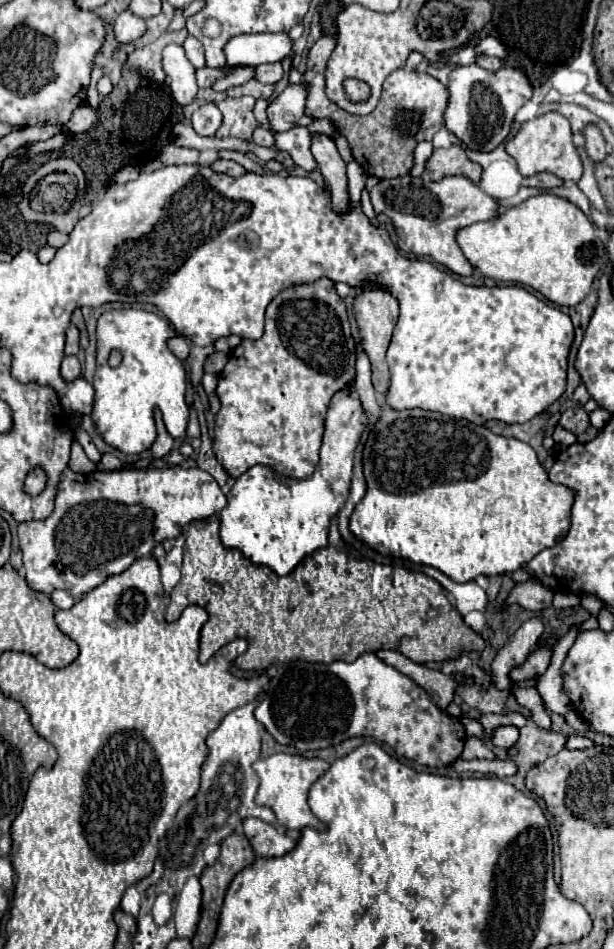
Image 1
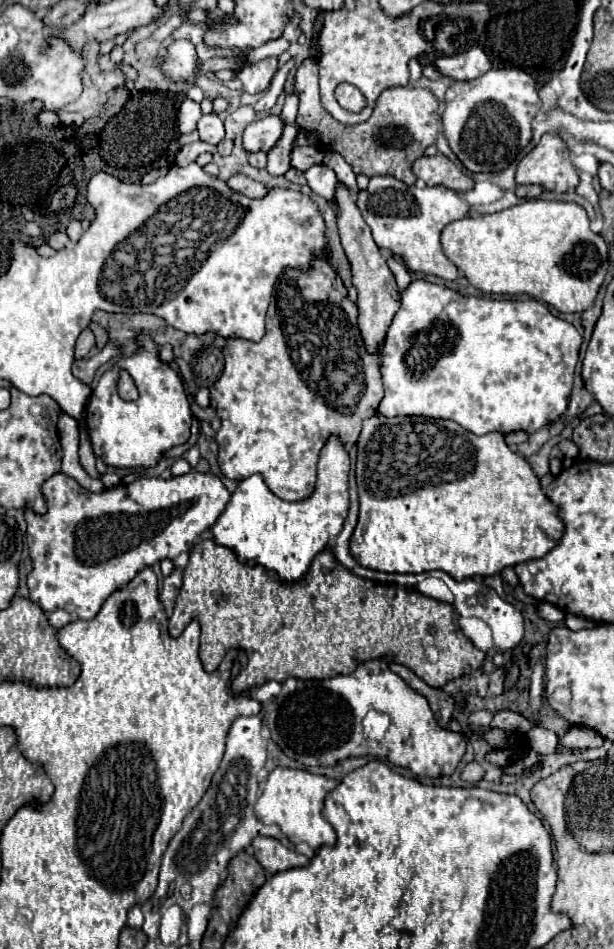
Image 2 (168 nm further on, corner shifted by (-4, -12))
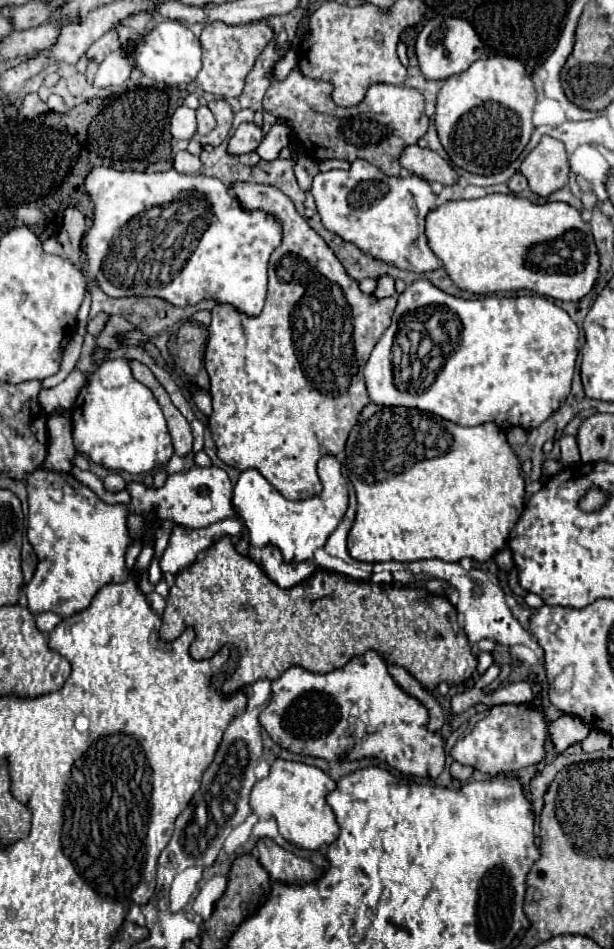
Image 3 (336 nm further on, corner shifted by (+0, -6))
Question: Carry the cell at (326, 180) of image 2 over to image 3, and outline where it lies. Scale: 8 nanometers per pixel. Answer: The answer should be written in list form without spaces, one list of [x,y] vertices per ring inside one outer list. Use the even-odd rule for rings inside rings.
[[[353,160],[349,170],[319,172],[313,178],[311,194],[315,196],[317,212],[321,216],[323,226],[329,232],[335,232],[337,236],[341,236],[345,242],[355,244],[359,250],[363,250],[371,258],[397,266],[401,270],[411,270],[411,272],[419,272],[419,274],[437,270],[441,266],[441,262],[435,258],[435,254],[427,246],[427,236],[425,236],[425,216],[437,206],[437,196],[431,190],[427,180],[423,180],[419,176],[391,178],[365,160]]]

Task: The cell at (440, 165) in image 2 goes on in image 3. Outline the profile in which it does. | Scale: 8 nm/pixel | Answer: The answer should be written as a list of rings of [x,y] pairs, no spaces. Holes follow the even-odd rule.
[[[417,144],[405,146],[399,162],[405,170],[409,170],[411,174],[417,174],[429,182],[441,182],[441,184],[457,182],[455,170],[437,152],[433,152],[429,148],[419,148]]]

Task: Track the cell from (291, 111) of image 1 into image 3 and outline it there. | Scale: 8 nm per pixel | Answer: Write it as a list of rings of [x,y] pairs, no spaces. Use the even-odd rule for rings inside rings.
[[[245,122],[241,124],[235,134],[231,136],[229,144],[227,144],[227,154],[231,156],[241,156],[241,154],[247,154],[247,152],[253,152],[259,142],[263,140],[263,132],[261,128],[257,128],[253,122]]]

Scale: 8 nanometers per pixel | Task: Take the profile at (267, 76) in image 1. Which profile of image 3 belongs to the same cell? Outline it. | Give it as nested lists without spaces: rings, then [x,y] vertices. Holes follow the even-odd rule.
[[[253,20],[247,24],[225,24],[225,22],[207,22],[203,32],[201,32],[201,48],[203,48],[203,68],[197,74],[195,82],[201,86],[201,90],[209,94],[217,94],[223,98],[239,94],[245,86],[245,76],[251,72],[257,56],[275,38],[273,28],[267,24],[267,20]],[[201,76],[201,78],[199,78]]]

